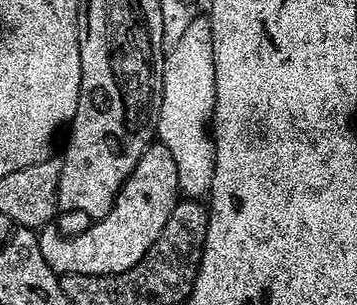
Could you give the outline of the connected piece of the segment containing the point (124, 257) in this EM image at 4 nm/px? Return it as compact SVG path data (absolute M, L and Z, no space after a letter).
M151 143L143 151L139 163L135 163L131 175L123 183L123 187L117 193L115 203L111 207L111 211L107 211L107 215L96 218L82 233L73 233L70 237L64 237L59 230L53 229L54 227L45 227L40 230L37 242L43 251L43 259L47 259L49 266L59 275L67 273L111 275L127 271L131 267L135 267L135 263L139 263L139 259L143 259L143 255L147 255L147 251L153 246L155 239L159 239L173 206L177 204L178 200L176 167L171 153L163 144Z

